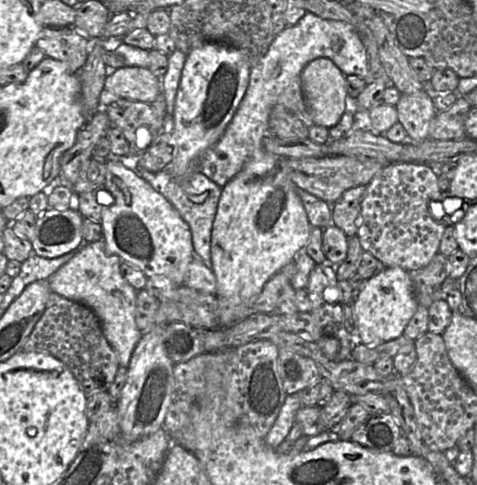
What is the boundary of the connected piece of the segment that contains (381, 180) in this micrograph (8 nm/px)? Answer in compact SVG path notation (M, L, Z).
M397 162L384 166L366 186L366 194L361 202L361 223L356 232L361 247L371 253L385 267L401 267L406 271L425 267L439 252L440 239L446 225L435 220L430 213L430 203L442 199L437 185L438 177L425 163Z

